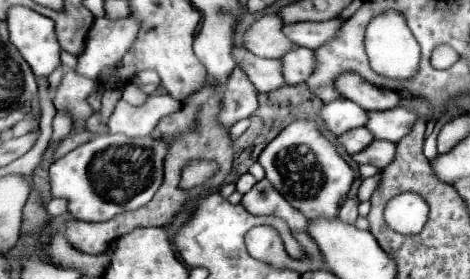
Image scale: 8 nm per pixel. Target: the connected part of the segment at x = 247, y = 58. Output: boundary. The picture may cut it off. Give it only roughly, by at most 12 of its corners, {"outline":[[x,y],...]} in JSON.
{"outline":[[234,49],[258,93],[286,85],[278,59],[262,59]]}

